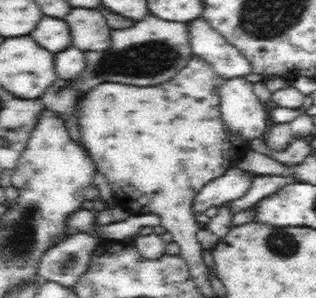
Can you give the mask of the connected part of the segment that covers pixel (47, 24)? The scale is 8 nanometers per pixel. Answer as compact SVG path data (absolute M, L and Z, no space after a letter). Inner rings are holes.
M44 16L40 24L30 32L32 38L46 50L50 52L62 52L64 48L70 46L70 32L64 20L58 18L48 18Z

